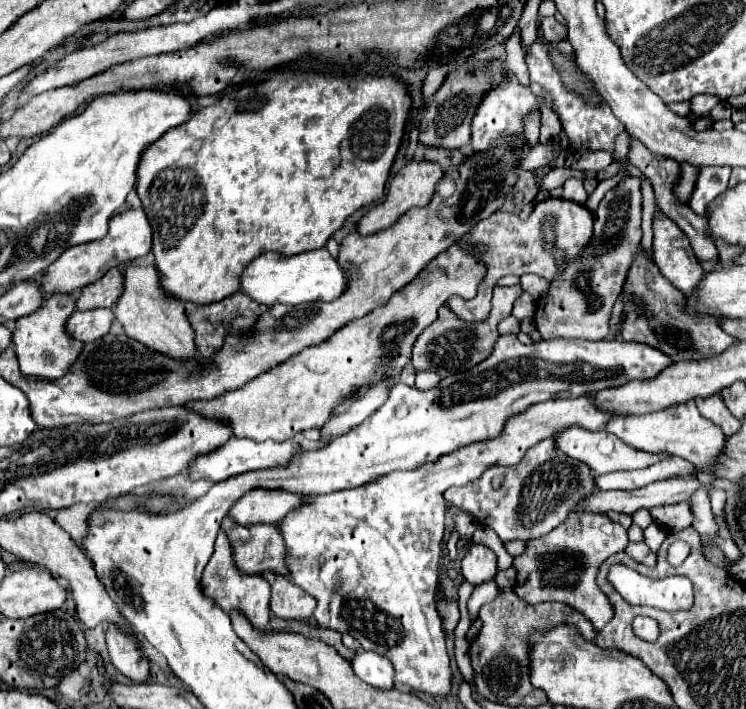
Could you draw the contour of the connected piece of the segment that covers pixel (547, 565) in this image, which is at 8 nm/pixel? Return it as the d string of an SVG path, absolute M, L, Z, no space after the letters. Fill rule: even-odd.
M572 513L568 521L552 529L552 533L528 541L526 553L514 559L518 571L516 595L528 605L558 601L566 603L578 613L582 613L596 631L600 631L612 619L612 605L606 595L596 585L596 569L610 555L624 551L628 545L628 533L622 525L614 523L600 513Z

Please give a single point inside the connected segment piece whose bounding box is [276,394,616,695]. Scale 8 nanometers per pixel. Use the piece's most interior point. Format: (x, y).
(376, 549)

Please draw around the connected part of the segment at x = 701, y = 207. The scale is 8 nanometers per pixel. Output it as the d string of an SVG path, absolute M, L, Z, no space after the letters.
M728 165L702 167L700 175L698 175L698 181L696 181L696 189L694 189L694 193L688 201L690 209L694 213L706 213L712 199L728 189L728 177L730 177L730 167Z

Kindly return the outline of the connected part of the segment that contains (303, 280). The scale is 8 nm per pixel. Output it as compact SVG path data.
M326 247L300 253L294 257L280 257L276 253L264 253L256 257L242 275L242 289L262 305L276 303L308 303L308 301L332 301L346 291L348 273L340 267L338 259L334 259Z

